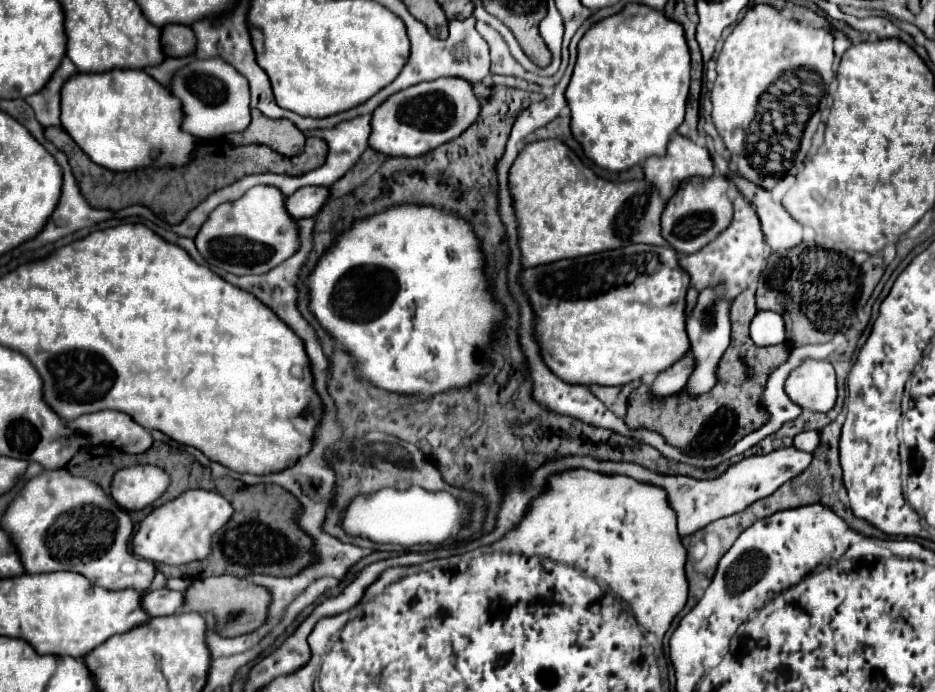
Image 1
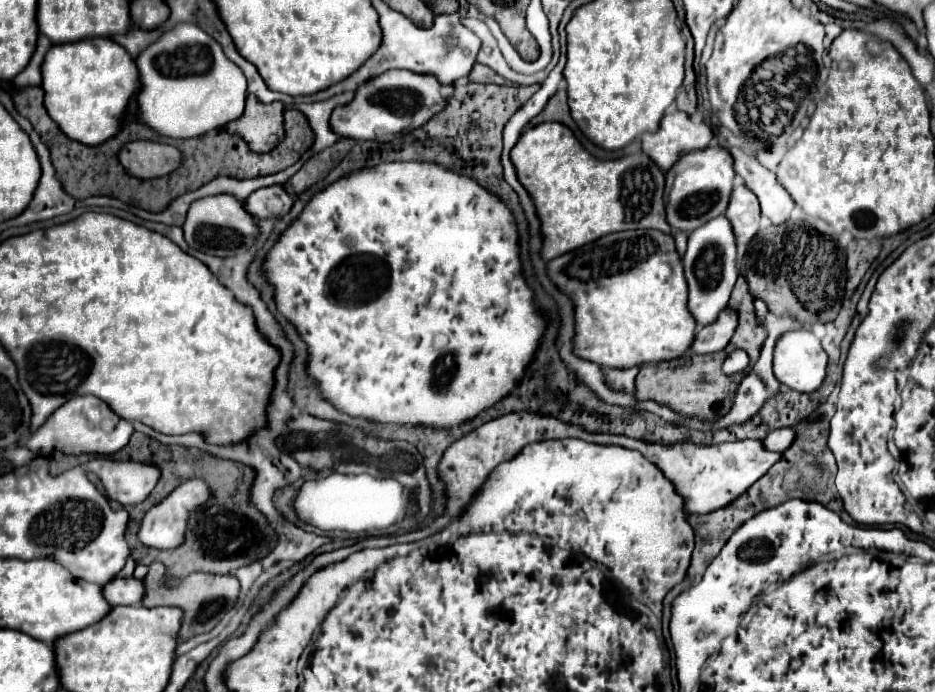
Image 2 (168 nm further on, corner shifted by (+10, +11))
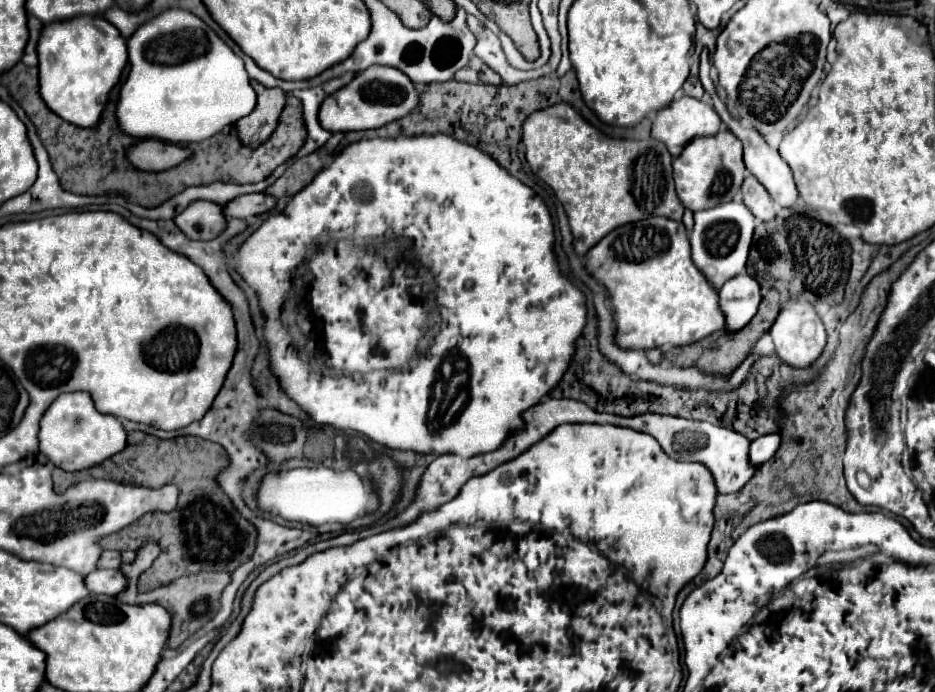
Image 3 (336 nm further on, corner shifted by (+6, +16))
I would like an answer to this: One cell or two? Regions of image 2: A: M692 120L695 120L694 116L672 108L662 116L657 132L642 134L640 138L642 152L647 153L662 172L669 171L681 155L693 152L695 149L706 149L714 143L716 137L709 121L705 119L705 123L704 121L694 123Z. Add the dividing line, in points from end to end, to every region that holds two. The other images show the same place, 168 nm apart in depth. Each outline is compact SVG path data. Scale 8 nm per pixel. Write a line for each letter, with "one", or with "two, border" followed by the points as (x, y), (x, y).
A: one

